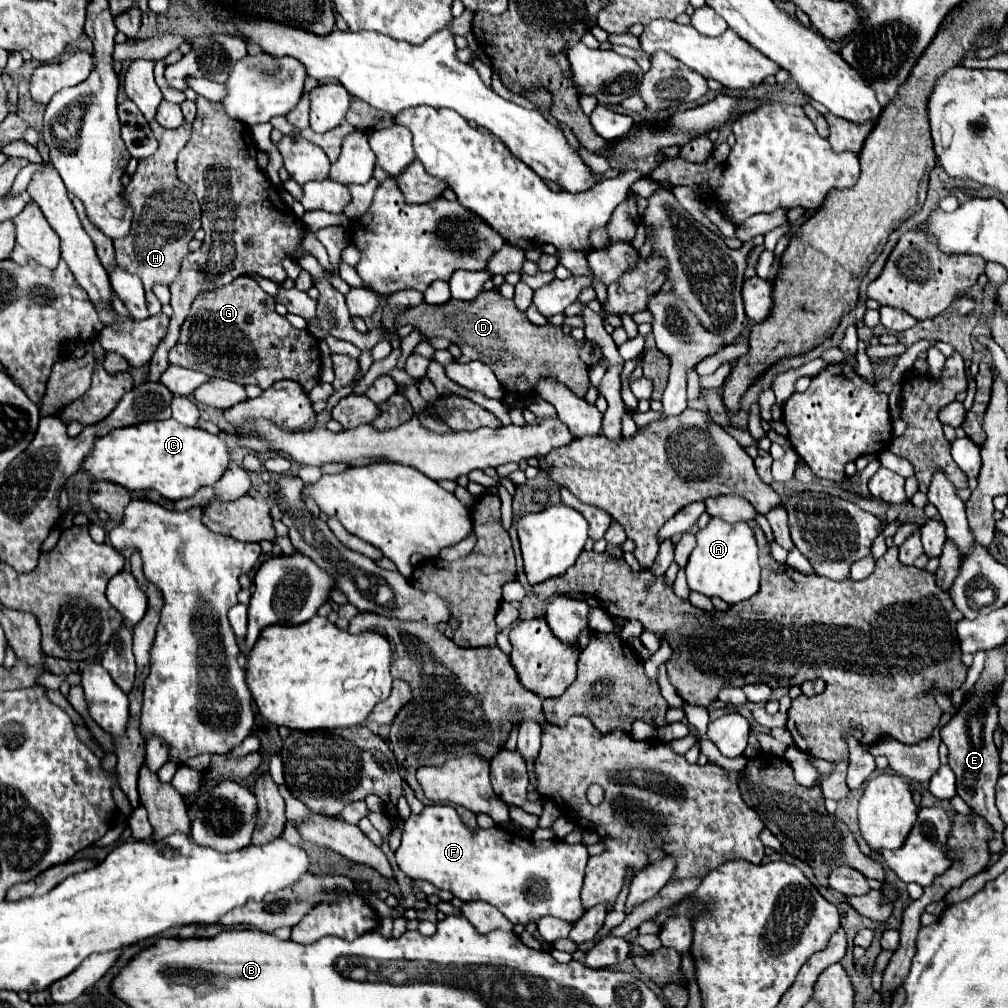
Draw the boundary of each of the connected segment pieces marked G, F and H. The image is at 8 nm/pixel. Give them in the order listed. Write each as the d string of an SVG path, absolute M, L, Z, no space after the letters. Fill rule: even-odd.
M237 277L233 283L215 287L213 291L201 291L191 305L189 317L181 327L181 335L177 345L169 351L169 363L179 367L189 367L201 371L209 377L219 377L227 381L235 381L239 385L259 385L261 389L269 389L275 381L289 379L297 381L305 393L309 393L319 383L321 371L321 351L319 341L307 329L295 329L287 317L275 313L273 297L267 295L255 279Z
M429 805L419 815L411 815L403 827L401 847L397 849L397 865L411 879L425 879L433 883L437 889L451 891L461 901L485 901L497 907L511 923L535 923L545 915L559 917L563 921L575 923L583 913L583 905L579 899L583 873L589 859L587 847L583 843L569 845L567 841L549 839L549 841L533 841L527 837L517 837L515 831L505 831L501 827L479 829L471 833L457 811L451 805ZM543 887L543 897L537 895L537 889Z
M151 121L149 127L159 147L153 155L139 159L133 181L125 187L125 197L135 209L133 229L129 237L115 239L113 245L115 245L117 265L123 271L133 273L143 281L145 295L147 295L147 309L161 313L159 299L155 297L151 289L155 283L171 285L175 281L179 273L179 263L189 253L187 243L193 239L195 229L201 227L201 209L199 209L195 193L179 181L177 169L175 169L177 153L185 147L189 139L189 123L183 121L181 127L177 129L165 129L157 121Z

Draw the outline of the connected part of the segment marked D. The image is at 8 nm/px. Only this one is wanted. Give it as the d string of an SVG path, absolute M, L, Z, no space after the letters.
M483 291L479 297L471 301L449 299L445 305L427 305L421 303L417 307L405 309L395 317L395 325L411 325L425 339L447 337L455 345L461 347L463 357L459 363L481 361L489 365L503 385L505 391L515 393L515 377L523 373L531 385L541 377L555 377L561 383L569 385L569 389L577 397L585 397L589 385L587 365L579 359L579 349L583 343L575 341L571 335L563 335L561 327L543 325L537 327L527 321L525 313L517 311L511 299L501 297L499 291Z

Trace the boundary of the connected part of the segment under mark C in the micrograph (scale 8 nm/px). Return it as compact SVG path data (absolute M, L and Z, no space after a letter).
M167 419L113 429L109 435L97 437L81 467L93 481L109 481L129 491L153 489L169 501L179 501L193 497L201 487L213 485L225 473L229 461L231 455L217 435Z

